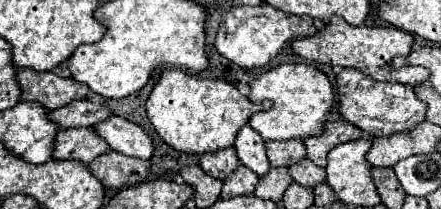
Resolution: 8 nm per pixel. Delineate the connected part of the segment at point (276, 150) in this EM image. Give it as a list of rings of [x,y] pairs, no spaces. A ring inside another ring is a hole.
[[[286,140],[286,142],[266,142],[266,154],[272,168],[278,166],[292,166],[306,158],[306,148],[300,140]]]

